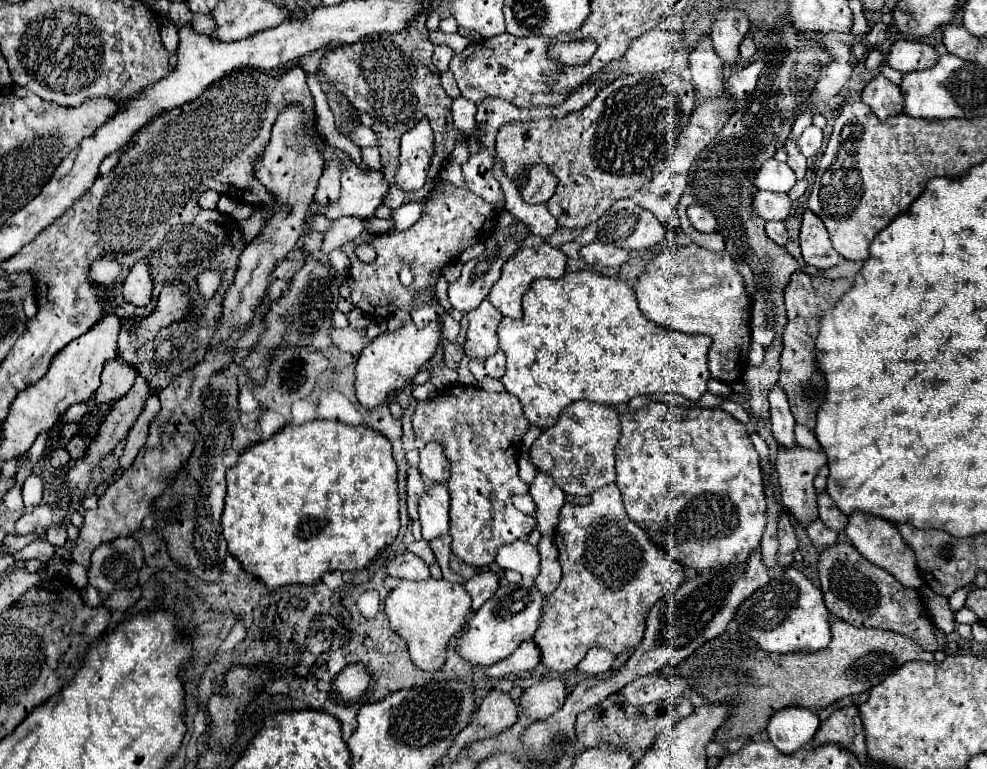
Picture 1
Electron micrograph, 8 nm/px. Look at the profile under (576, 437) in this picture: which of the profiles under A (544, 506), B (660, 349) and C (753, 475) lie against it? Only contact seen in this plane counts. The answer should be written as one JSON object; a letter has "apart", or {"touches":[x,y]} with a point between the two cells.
{"A":{"touches":[553,479]},"B":{"touches":[578,400]},"C":{"touches":[615,449]}}

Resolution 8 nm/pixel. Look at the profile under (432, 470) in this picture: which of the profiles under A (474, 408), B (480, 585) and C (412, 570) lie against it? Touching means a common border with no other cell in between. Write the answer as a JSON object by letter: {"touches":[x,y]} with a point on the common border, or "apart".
{"A":{"touches":[444,453]},"B":"apart","C":"apart"}

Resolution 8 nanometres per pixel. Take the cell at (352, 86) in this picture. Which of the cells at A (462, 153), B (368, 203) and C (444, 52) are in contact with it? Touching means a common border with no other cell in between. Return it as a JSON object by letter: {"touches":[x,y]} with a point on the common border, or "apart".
{"A":{"touches":[453,147]},"B":{"touches":[388,186]},"C":{"touches":[433,61]}}

